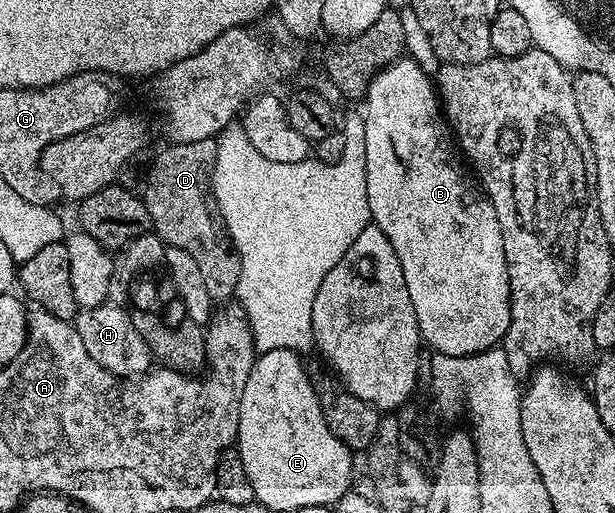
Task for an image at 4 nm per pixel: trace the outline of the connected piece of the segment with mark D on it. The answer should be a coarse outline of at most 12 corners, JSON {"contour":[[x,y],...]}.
{"contour":[[216,137],[168,143],[142,190],[165,246],[194,255],[213,302],[240,257],[212,196]]}

